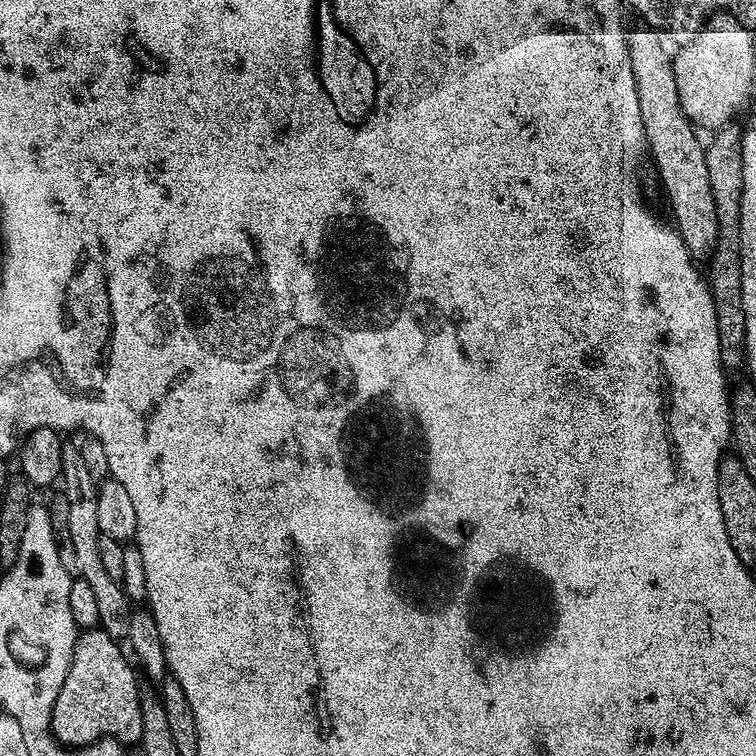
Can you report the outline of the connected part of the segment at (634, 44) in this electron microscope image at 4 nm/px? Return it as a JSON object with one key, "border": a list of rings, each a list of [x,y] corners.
{"border":[[[639,26],[627,33],[626,43],[630,66],[638,90],[638,110],[644,123],[647,151],[652,152],[660,184],[672,207],[671,223],[677,236],[686,246],[693,261],[704,262],[716,245],[718,214],[714,210],[714,190],[710,190],[710,170],[706,170],[705,145],[700,144],[694,125],[684,116],[679,104],[679,88],[672,69],[673,57],[664,53],[661,33],[647,26]]]}

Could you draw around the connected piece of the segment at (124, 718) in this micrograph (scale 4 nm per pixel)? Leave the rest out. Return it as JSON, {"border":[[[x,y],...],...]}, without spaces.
{"border":[[[99,626],[79,633],[74,646],[72,665],[53,708],[52,734],[61,745],[88,745],[104,736],[112,736],[125,746],[140,744],[142,688],[141,685],[136,685],[136,672],[128,665],[129,657],[126,652],[124,657],[120,647],[121,645]]]}

